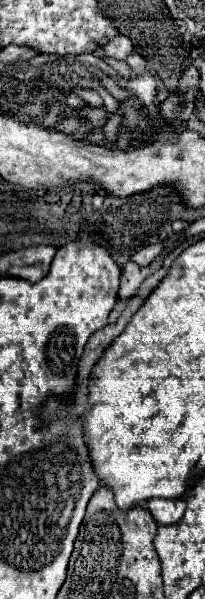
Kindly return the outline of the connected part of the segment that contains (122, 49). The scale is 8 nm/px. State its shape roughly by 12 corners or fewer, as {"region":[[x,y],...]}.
{"region":[[119,34],[103,48],[105,56],[127,60],[135,52],[131,40]]}

